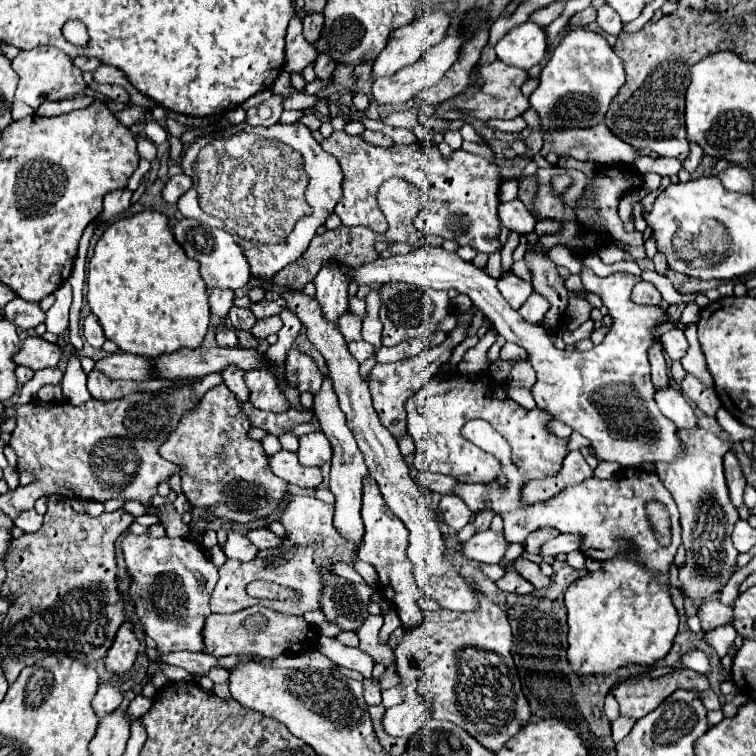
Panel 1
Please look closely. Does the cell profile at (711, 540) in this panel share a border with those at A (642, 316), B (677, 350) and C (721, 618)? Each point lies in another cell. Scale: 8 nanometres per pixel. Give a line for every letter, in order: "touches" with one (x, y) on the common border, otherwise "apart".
A: touches (682, 455)
B: apart
C: touches (710, 597)

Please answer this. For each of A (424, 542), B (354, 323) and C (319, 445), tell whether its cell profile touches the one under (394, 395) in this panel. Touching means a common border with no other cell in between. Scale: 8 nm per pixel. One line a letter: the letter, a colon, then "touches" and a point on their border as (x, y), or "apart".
A: touches (378, 413)
B: apart
C: apart

